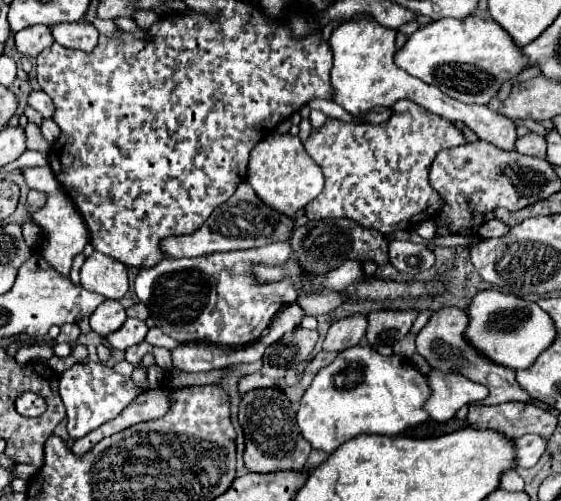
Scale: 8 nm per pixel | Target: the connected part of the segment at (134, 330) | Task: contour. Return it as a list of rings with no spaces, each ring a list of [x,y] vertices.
[[[127,318],[127,322],[115,334],[107,336],[107,342],[115,350],[127,350],[127,348],[143,342],[145,334],[147,334],[147,324],[143,320]]]

